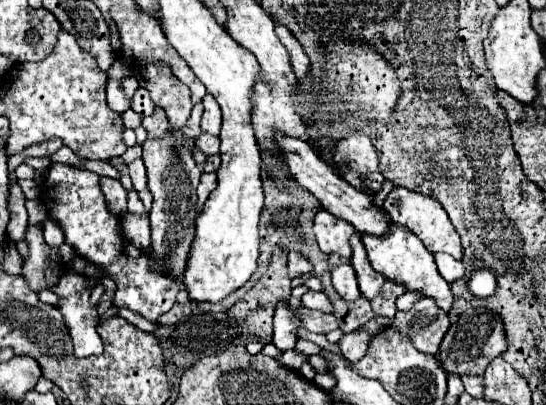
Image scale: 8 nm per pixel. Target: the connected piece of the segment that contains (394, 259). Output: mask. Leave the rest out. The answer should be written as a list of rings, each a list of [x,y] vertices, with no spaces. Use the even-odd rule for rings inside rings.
[[[389,224],[387,236],[377,238],[377,236],[363,234],[363,244],[365,244],[373,270],[383,274],[391,282],[405,286],[407,292],[419,292],[425,298],[433,298],[439,304],[439,308],[443,308],[443,312],[449,314],[451,304],[453,304],[451,286],[447,282],[443,282],[443,278],[439,278],[433,254],[419,242],[419,238],[415,238],[415,234],[409,234],[407,230],[403,230],[397,224]]]

